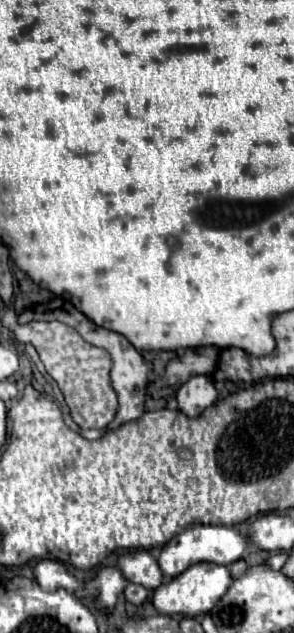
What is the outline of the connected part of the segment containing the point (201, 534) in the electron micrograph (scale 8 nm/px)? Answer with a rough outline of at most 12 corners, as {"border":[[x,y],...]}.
{"border":[[191,525],[161,547],[165,579],[207,561],[241,559],[237,527]]}

